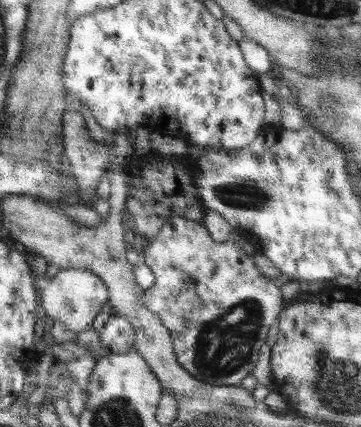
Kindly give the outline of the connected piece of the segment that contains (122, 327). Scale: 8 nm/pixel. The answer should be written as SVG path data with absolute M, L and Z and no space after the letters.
M113 313L99 332L105 354L128 352L134 347L135 332L124 315Z

